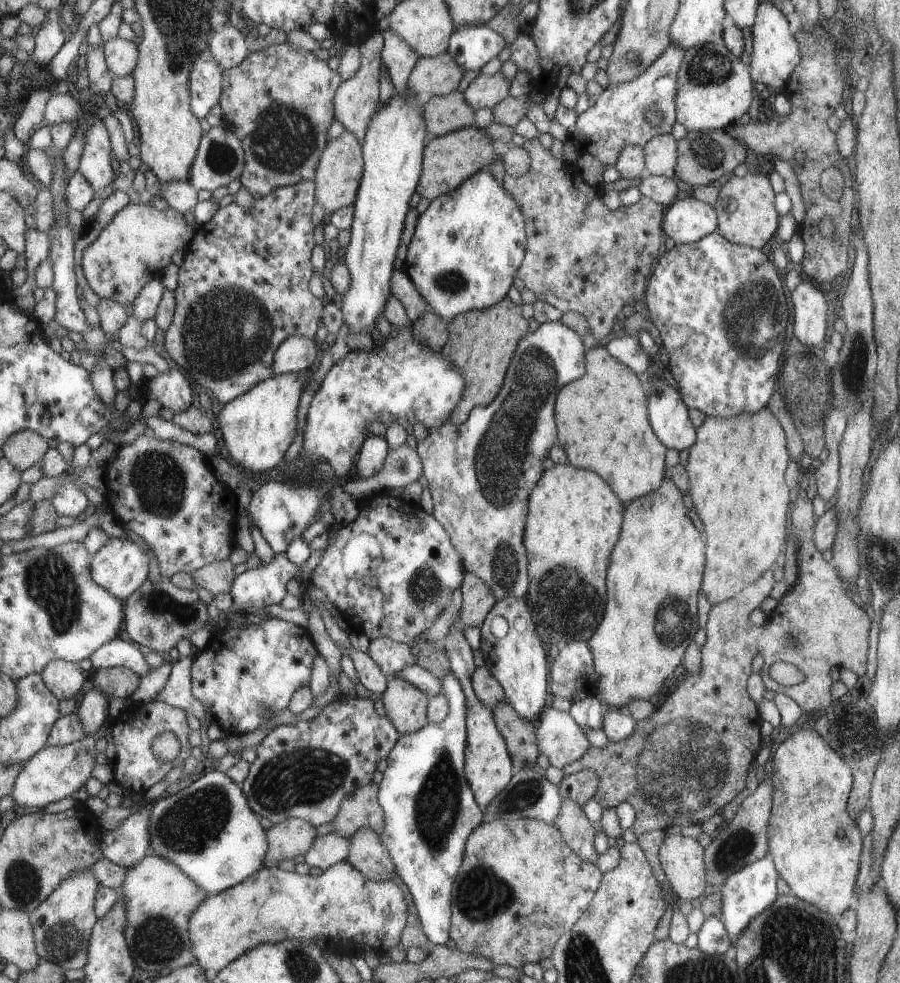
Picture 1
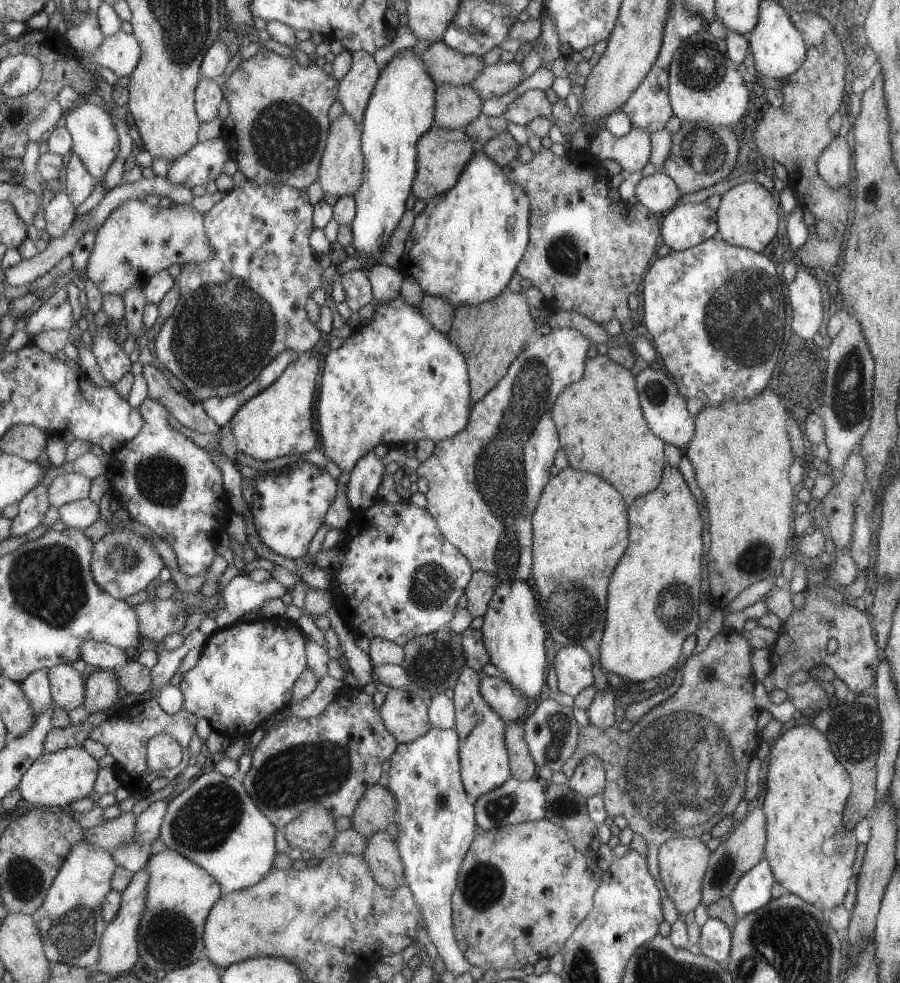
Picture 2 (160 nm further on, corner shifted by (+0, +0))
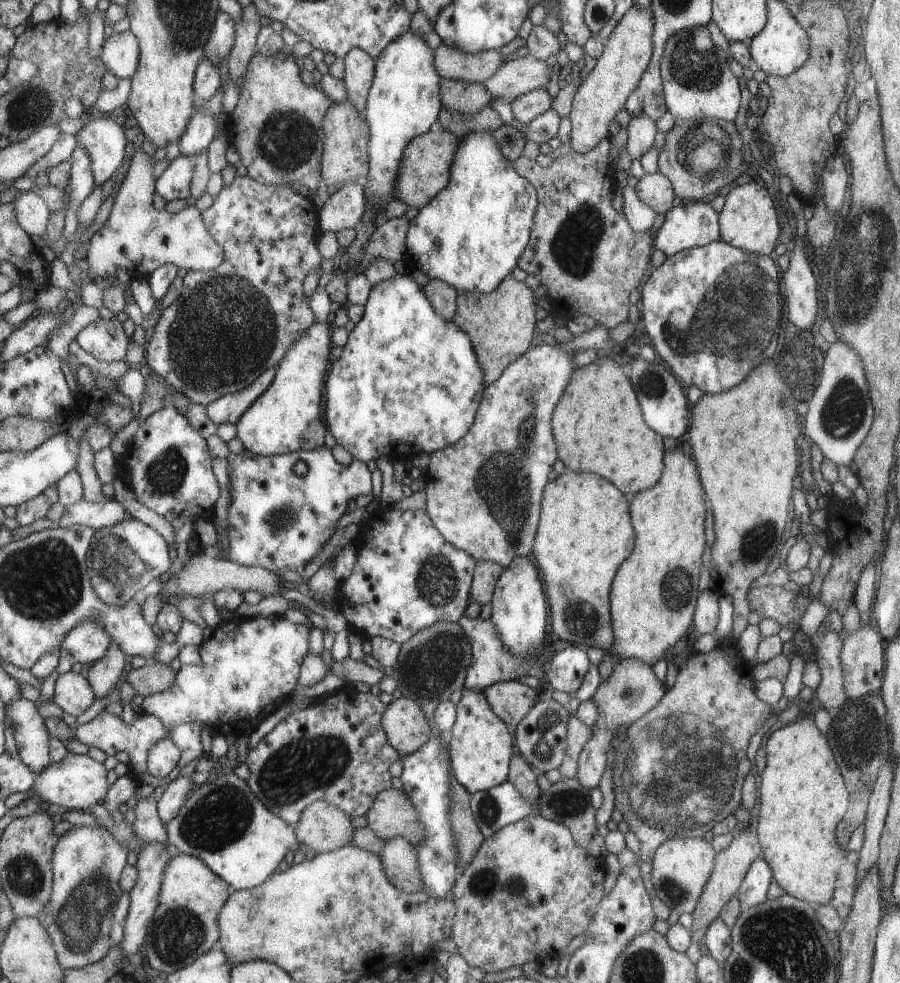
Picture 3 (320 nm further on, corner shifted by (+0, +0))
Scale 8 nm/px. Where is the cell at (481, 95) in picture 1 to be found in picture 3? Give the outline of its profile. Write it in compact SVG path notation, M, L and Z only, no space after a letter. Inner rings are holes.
M527 54L504 62L500 70L483 84L493 97L509 100L539 87L545 88L550 68L543 59L534 59Z

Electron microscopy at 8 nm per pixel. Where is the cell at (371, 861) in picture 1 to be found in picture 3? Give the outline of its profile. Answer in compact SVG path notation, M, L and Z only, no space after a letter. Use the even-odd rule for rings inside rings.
M385 839L384 848L377 856L386 878L394 887L409 893L423 892L424 884L417 868L415 846L407 839Z

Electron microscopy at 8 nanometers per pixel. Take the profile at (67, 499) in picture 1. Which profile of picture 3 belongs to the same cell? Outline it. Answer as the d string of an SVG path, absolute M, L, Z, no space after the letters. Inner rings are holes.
M113 498L103 503L93 503L82 499L67 507L65 516L58 522L58 527L82 524L100 530L115 526L127 518L129 514L123 508L123 504Z

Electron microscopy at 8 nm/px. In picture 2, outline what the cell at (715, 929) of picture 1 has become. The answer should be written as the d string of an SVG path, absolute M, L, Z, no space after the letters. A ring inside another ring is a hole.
M709 917L703 926L698 939L700 954L715 962L725 960L731 952L732 933L729 926L721 919Z

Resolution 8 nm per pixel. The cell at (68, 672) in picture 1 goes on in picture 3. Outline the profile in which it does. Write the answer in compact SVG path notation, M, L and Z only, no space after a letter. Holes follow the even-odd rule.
M69 671L62 674L56 682L53 701L66 713L79 716L87 712L93 706L95 698L96 692L83 674Z

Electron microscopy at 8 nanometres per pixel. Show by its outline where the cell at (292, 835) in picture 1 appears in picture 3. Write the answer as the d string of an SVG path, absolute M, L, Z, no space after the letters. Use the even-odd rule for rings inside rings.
M325 801L307 805L294 826L301 844L311 848L315 854L349 844L355 832L350 816Z

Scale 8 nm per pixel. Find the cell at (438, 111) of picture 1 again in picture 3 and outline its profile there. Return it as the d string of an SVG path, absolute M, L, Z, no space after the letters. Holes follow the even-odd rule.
M441 79L441 104L448 111L473 114L490 104L492 95L483 83L466 83L457 79Z

